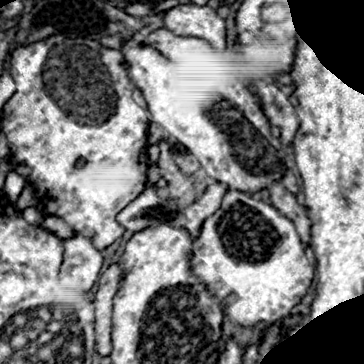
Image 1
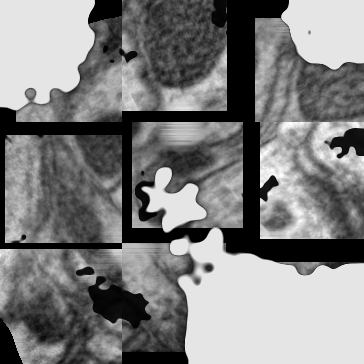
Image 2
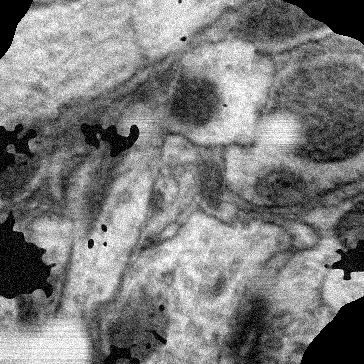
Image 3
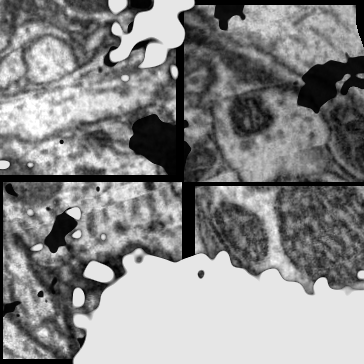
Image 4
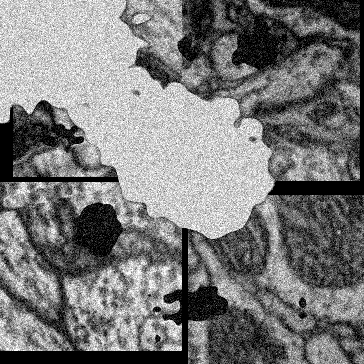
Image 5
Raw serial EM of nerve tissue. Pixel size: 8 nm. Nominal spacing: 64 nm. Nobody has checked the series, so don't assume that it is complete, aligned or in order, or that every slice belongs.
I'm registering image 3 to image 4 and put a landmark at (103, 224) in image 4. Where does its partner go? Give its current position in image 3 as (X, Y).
(208, 301)

